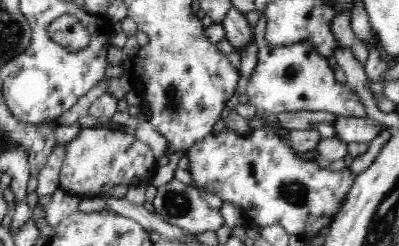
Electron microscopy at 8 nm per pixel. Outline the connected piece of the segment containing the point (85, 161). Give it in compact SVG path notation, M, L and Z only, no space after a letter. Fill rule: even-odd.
M85 128L66 145L65 160L60 171L60 188L77 198L93 198L114 186L148 186L155 172L157 160L152 149L139 142L135 135L107 128Z

